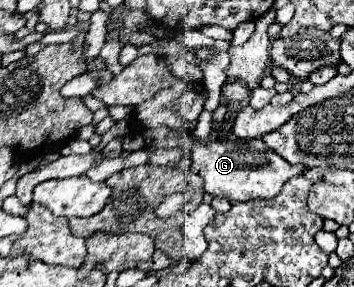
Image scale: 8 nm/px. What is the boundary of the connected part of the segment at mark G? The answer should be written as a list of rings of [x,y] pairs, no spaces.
[[[218,138],[214,142],[208,142],[206,146],[192,146],[192,170],[204,180],[204,192],[210,192],[212,196],[224,196],[230,202],[236,200],[270,200],[274,198],[282,186],[308,170],[306,164],[290,164],[282,156],[278,156],[274,150],[270,150],[260,138]]]

